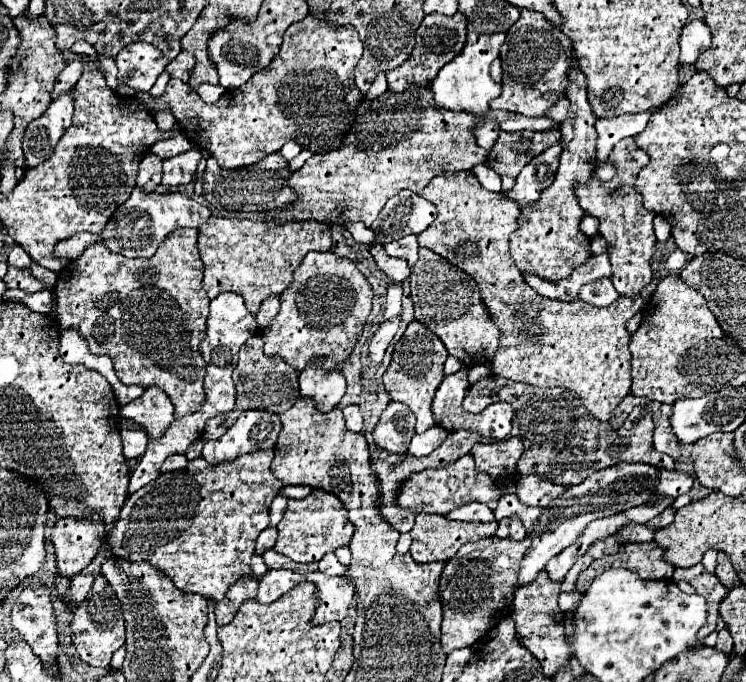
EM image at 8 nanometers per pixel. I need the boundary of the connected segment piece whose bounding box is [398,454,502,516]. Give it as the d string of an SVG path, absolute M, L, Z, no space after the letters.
M468 456L458 458L458 462L446 466L446 468L434 468L414 474L412 480L404 482L398 492L398 506L410 508L414 512L430 512L430 514L448 514L454 508L460 508L470 502L486 504L490 510L496 510L496 504L500 500L500 490L496 488L494 480L488 474L482 474L476 470L474 460Z

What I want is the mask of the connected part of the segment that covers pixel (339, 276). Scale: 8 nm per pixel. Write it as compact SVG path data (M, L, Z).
M310 252L294 270L294 282L280 294L280 312L262 330L264 354L286 360L296 372L320 364L334 370L344 364L372 310L372 288L360 270L346 270L346 258L334 252Z

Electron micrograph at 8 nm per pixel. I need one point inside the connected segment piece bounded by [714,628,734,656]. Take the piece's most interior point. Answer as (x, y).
(724, 643)

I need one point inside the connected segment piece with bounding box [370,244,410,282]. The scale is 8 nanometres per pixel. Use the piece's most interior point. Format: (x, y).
(396, 269)

